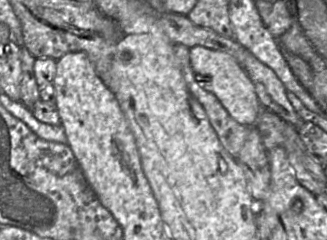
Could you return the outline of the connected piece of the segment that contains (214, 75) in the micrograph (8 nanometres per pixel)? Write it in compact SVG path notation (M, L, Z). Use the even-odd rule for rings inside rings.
M195 46L189 49L189 65L195 81L217 97L231 118L247 127L255 124L262 108L252 81L237 60L228 53Z

